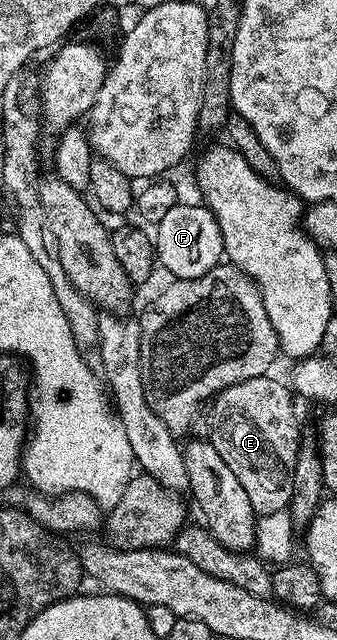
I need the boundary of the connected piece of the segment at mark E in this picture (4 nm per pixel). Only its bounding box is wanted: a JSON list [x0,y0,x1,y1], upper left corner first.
[211,376,299,516]

